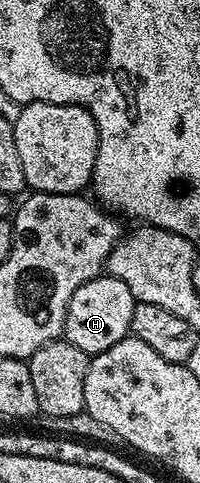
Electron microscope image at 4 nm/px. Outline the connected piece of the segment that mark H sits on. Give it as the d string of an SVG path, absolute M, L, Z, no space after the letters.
M98 276L87 280L87 284L79 284L67 304L64 341L75 344L75 348L83 348L90 356L107 352L111 344L119 344L119 340L130 337L131 312L135 312L137 304L137 299L131 296L131 288L127 288L123 280Z

